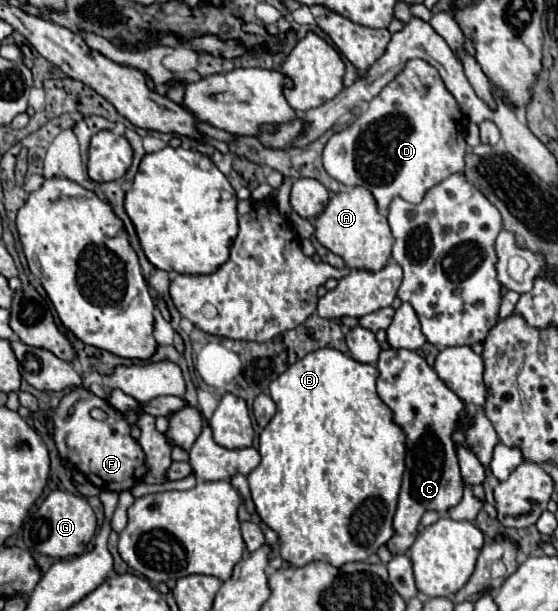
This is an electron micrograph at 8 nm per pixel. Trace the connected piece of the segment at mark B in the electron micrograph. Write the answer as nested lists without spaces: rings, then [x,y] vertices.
[[[320,348],[310,354],[306,354],[302,360],[292,364],[282,376],[278,376],[270,384],[270,396],[276,404],[276,414],[270,420],[270,424],[260,432],[260,442],[258,442],[258,452],[262,456],[258,468],[254,468],[248,474],[250,482],[250,492],[252,492],[252,502],[262,518],[262,522],[272,528],[278,534],[278,544],[280,544],[280,556],[292,566],[304,566],[308,562],[328,562],[332,566],[342,566],[348,562],[366,562],[376,550],[386,544],[394,536],[392,528],[392,518],[396,512],[396,502],[398,502],[398,490],[400,490],[400,480],[404,472],[404,432],[392,422],[392,412],[388,406],[382,404],[382,400],[376,394],[376,378],[378,370],[376,366],[370,364],[360,364],[342,352],[334,348]]]

